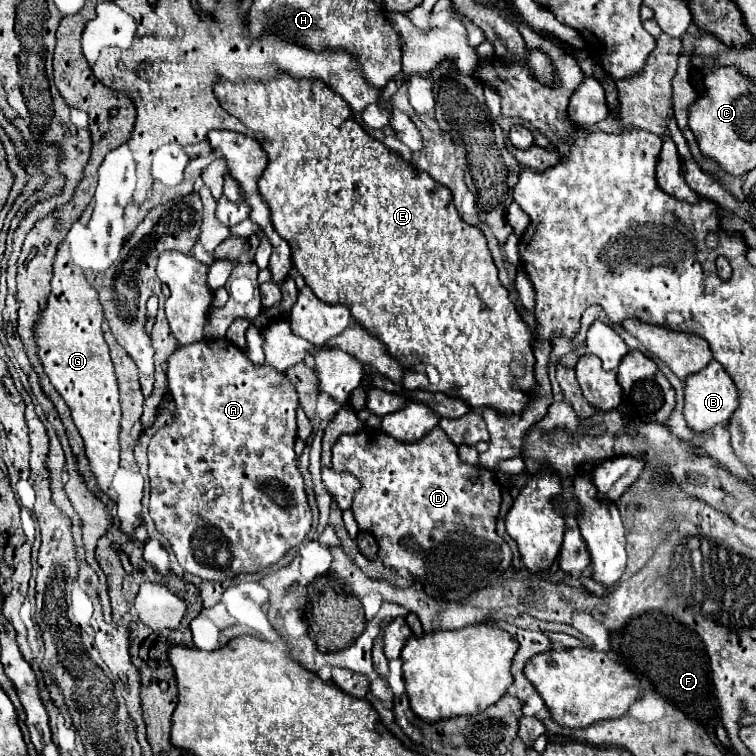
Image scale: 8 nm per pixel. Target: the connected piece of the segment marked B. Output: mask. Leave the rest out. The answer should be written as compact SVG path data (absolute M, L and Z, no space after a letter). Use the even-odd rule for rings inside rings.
M712 360L712 364L708 368L704 368L704 372L698 372L696 376L690 376L690 380L684 382L684 400L686 400L684 418L696 434L712 432L714 426L724 426L726 428L728 422L732 420L732 414L740 406L738 392L736 392L736 386L734 386L732 378L728 376L728 372L716 360Z

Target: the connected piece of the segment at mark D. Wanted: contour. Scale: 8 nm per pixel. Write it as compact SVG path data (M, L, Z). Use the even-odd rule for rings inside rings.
M374 428L340 436L332 448L332 470L354 474L362 482L352 502L354 520L360 532L372 532L376 538L378 558L384 566L394 572L408 570L414 580L424 582L428 596L446 602L464 600L472 592L496 582L510 568L512 550L496 534L496 518L502 504L496 474L462 462L458 448L440 428L430 430L424 438L410 444L398 442Z

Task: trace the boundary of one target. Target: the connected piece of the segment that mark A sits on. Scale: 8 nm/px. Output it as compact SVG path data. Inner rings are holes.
M222 338L222 340L200 340L200 342L190 344L190 346L180 346L180 348L168 358L168 372L166 372L166 376L168 376L168 390L170 390L170 394L172 394L172 398L174 398L174 404L176 404L176 416L174 416L174 422L172 422L172 430L174 430L174 436L180 438L180 444L184 444L184 446L152 446L152 440L150 440L150 446L148 446L148 462L150 462L150 470L148 470L148 474L150 474L150 518L154 520L156 530L170 542L170 546L172 546L172 550L174 550L174 554L176 554L178 564L180 564L186 572L190 572L190 574L194 574L194 576L200 576L200 578L204 578L204 580L226 580L226 578L234 578L234 576L238 576L238 574L258 572L258 570L262 570L262 568L274 564L274 562L278 562L290 548L298 546L298 544L306 538L306 534L310 532L310 524L312 524L312 512L310 512L310 506L308 506L308 500L306 500L304 482L302 482L302 476L300 476L300 472L298 472L298 460L296 460L296 454L294 454L296 408L298 408L296 390L292 388L292 384L288 384L288 380L286 380L286 376L284 376L282 372L272 370L272 366L268 366L268 364L254 366L240 348L236 348L234 344L228 344L228 340L224 340L224 338Z

